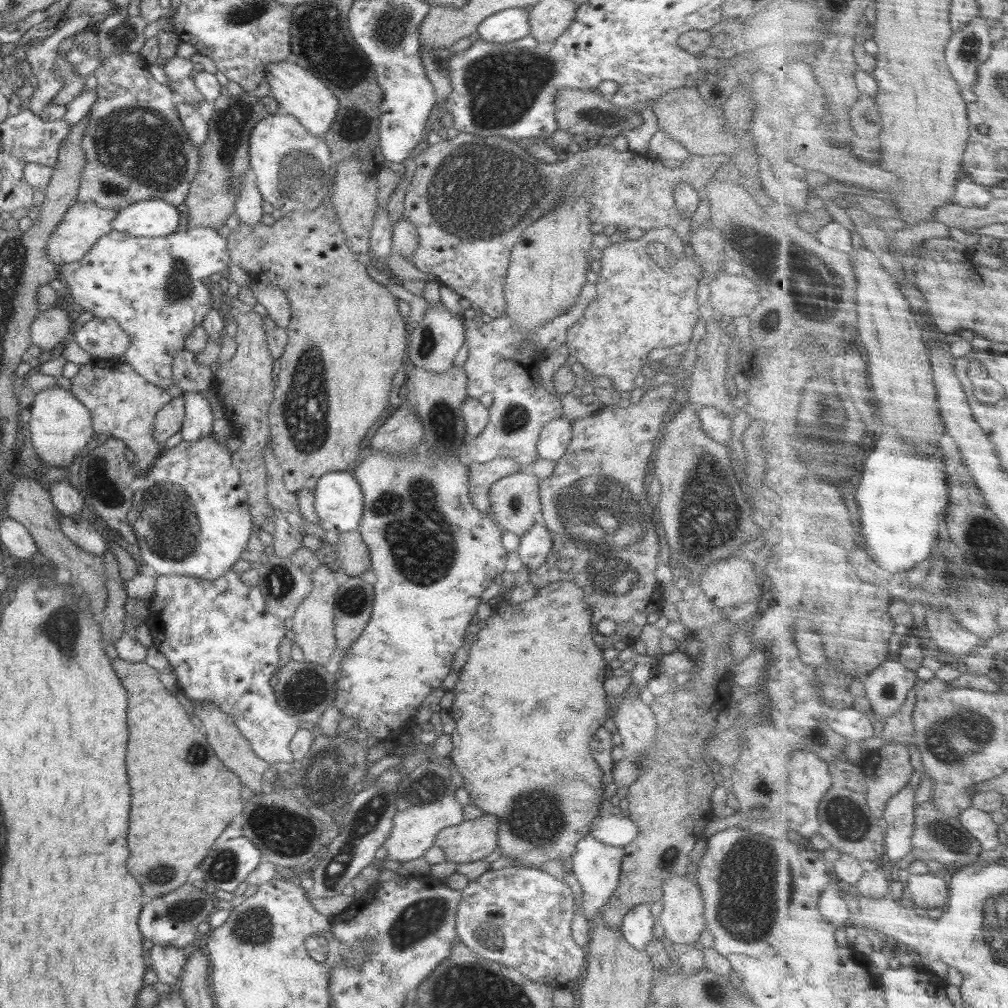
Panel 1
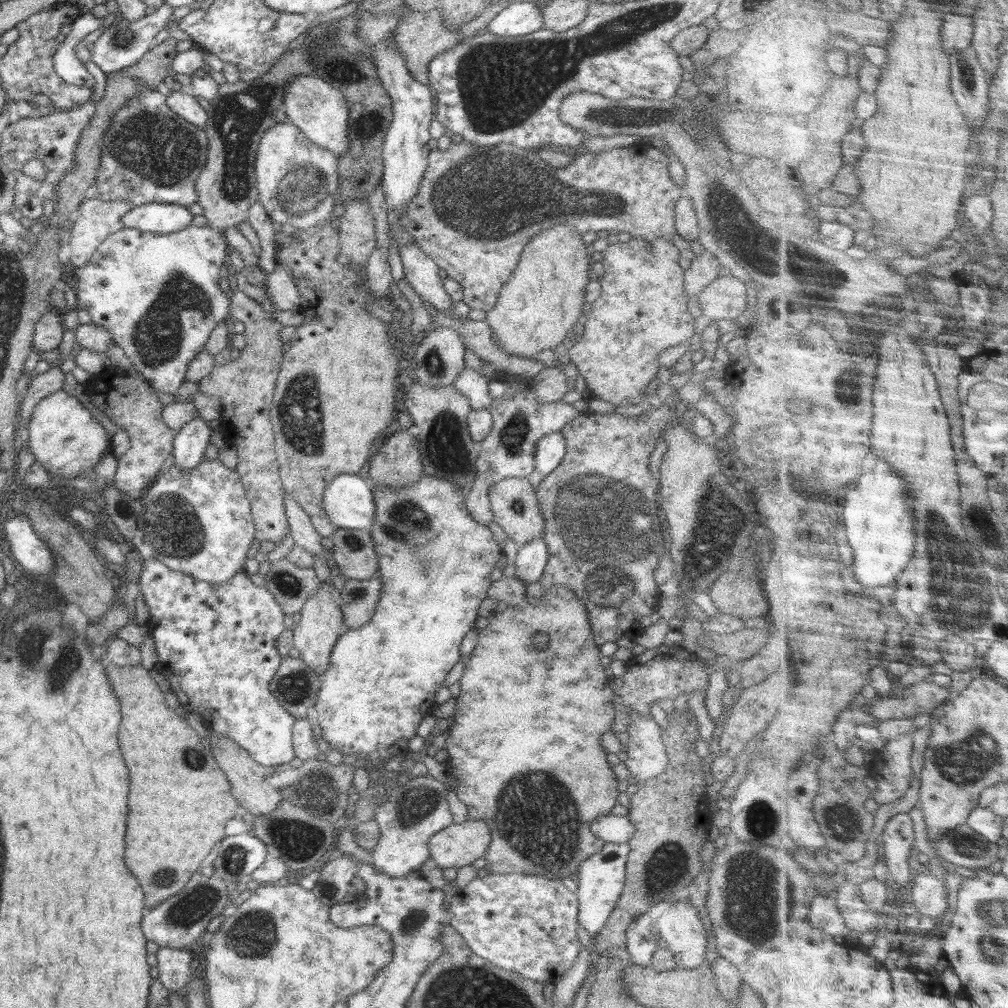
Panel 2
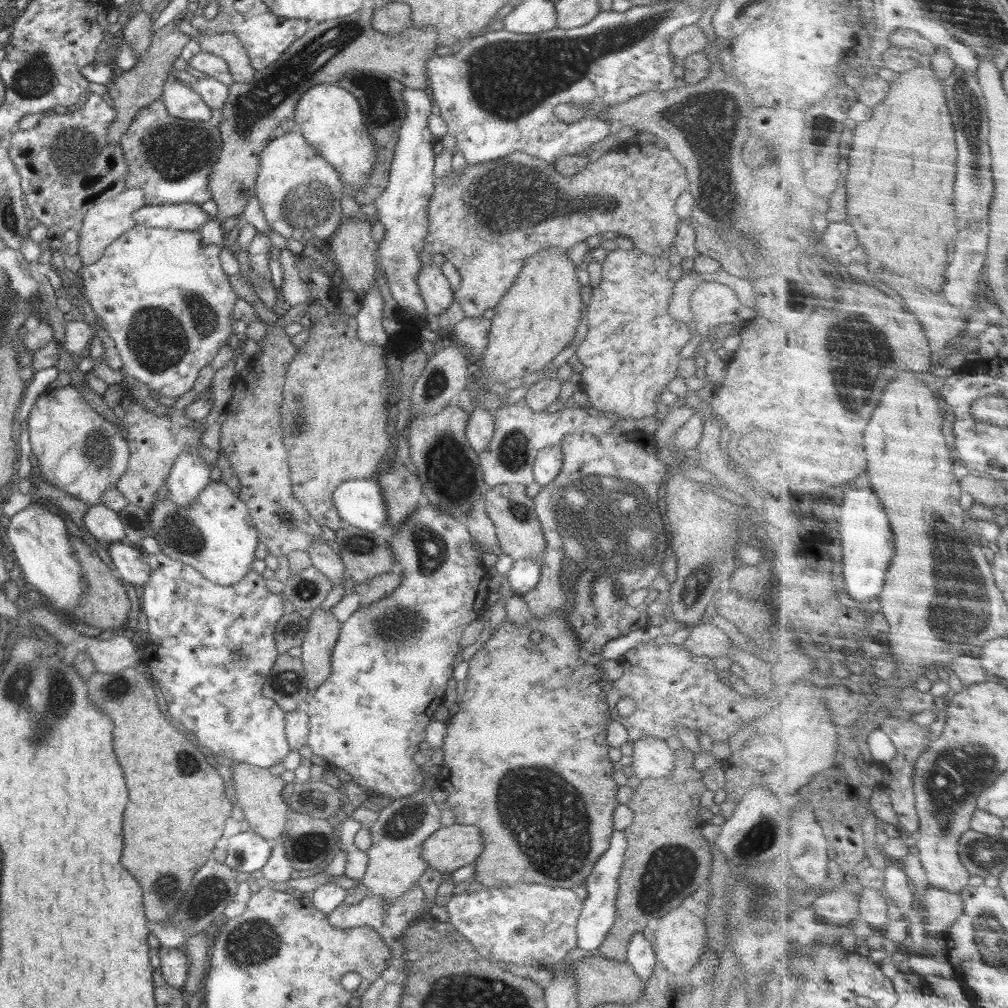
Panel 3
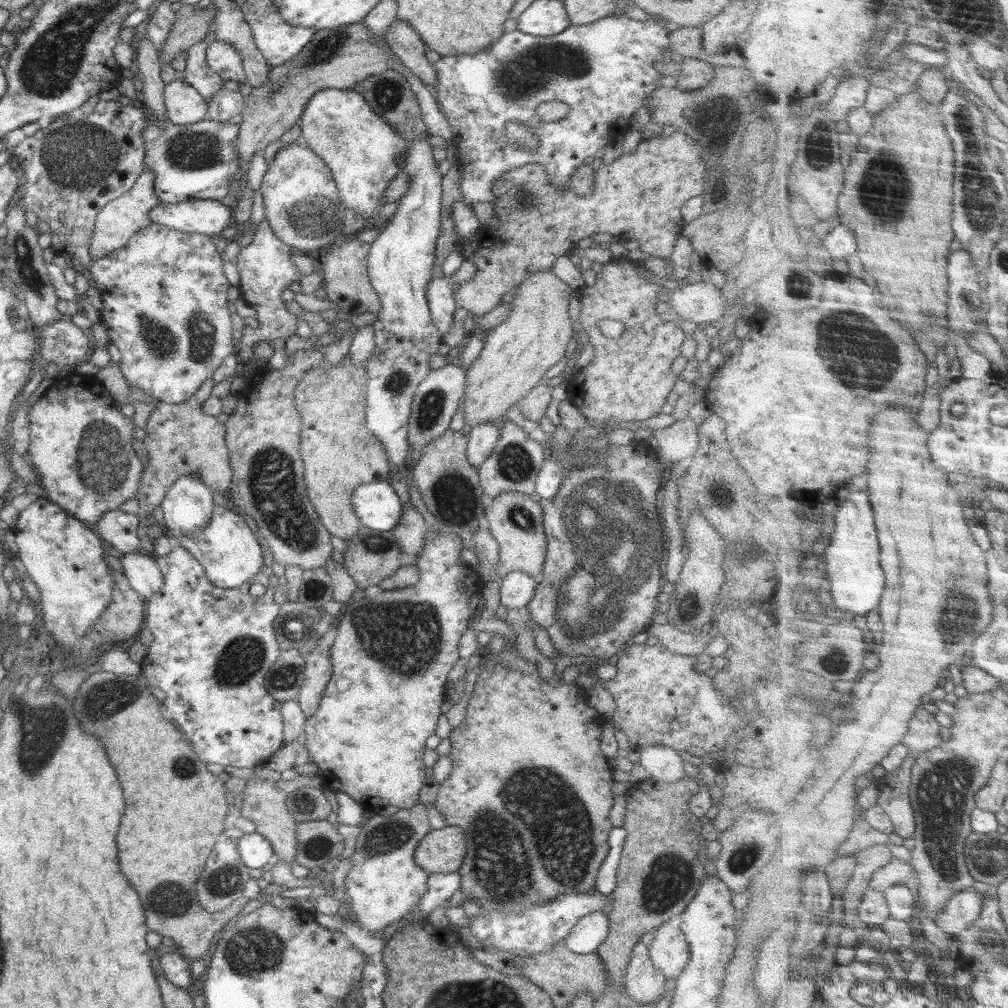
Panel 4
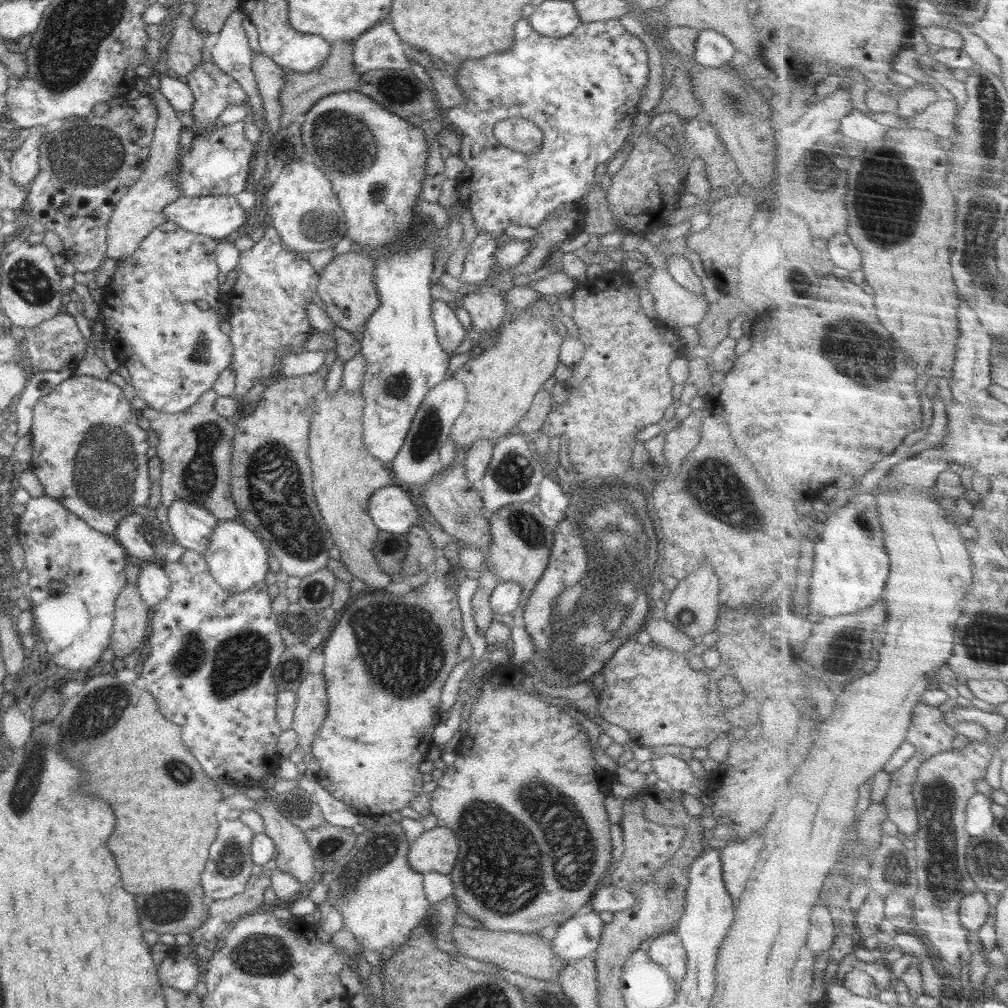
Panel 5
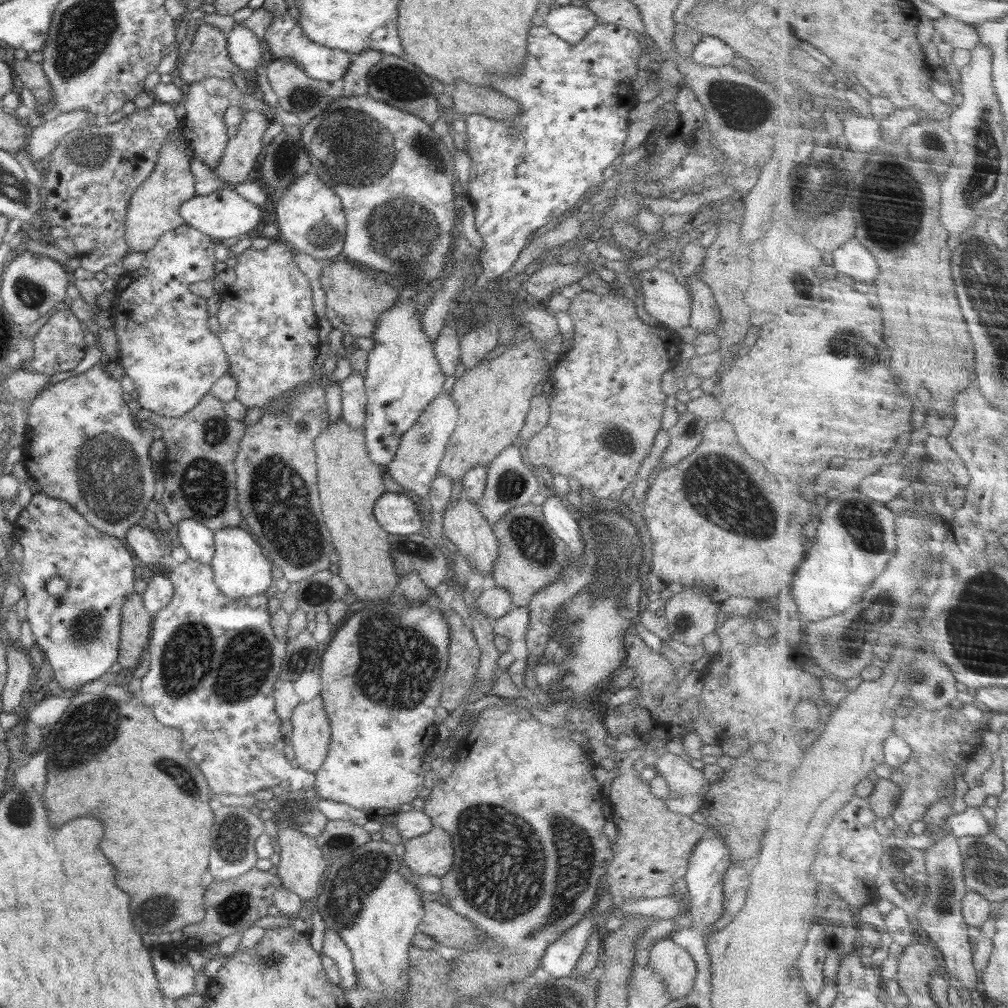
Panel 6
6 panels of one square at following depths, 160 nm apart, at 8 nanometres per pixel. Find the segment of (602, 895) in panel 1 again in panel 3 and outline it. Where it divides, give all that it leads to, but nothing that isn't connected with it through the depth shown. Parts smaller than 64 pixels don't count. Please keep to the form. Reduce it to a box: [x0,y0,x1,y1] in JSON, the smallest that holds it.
[577,830,628,953]

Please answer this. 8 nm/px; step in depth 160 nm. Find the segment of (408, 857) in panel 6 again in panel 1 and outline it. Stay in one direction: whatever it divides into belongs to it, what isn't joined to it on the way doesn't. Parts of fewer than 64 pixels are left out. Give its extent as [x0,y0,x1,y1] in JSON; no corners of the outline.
[435,814,498,864]

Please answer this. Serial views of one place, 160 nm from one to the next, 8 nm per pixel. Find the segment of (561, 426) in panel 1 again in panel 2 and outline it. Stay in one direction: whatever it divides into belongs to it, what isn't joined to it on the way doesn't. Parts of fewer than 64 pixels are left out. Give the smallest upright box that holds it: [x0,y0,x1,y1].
[535,432,567,474]

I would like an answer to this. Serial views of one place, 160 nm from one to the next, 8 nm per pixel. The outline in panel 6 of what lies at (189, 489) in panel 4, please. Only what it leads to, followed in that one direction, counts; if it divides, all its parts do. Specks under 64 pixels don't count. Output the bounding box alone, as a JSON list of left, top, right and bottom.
[176,518,215,566]

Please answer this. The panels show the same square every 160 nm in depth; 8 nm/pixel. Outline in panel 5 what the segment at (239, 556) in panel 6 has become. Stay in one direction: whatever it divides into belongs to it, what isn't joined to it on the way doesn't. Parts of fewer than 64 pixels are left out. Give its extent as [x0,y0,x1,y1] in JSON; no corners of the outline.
[203,520,269,593]

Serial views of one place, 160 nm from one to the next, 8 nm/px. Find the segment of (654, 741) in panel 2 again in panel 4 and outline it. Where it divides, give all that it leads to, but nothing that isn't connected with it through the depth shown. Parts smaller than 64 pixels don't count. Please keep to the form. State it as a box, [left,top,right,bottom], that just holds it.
[638,745,685,783]

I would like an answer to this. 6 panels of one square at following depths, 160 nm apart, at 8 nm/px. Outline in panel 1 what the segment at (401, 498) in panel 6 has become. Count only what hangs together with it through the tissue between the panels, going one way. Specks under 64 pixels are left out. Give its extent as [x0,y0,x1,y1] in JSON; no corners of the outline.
[314,472,364,532]

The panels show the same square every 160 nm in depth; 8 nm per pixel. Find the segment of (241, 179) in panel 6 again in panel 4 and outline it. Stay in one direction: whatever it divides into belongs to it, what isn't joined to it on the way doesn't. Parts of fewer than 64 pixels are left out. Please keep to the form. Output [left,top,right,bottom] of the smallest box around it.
[143,112,240,203]

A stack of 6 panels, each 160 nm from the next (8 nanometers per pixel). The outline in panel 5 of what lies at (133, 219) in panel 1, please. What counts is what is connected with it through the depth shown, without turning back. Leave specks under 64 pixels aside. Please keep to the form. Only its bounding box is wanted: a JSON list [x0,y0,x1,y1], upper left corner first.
[163,195,249,241]

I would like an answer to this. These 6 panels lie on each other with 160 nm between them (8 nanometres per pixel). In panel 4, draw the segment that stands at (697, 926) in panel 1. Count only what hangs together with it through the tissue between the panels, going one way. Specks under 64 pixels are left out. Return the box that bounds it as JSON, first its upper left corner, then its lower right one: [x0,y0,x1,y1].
[649,922,690,979]

